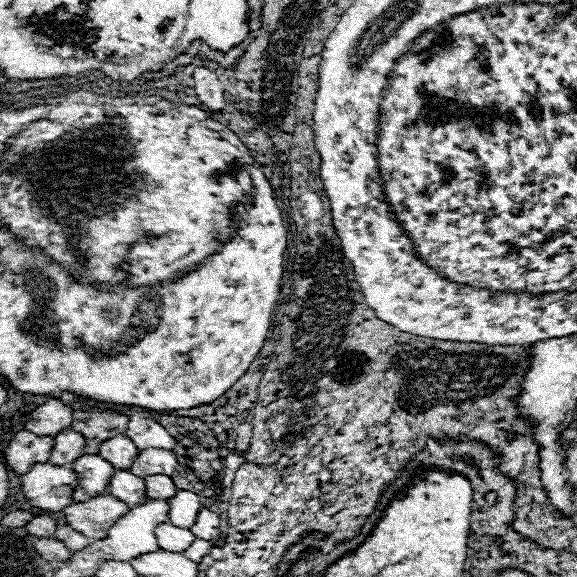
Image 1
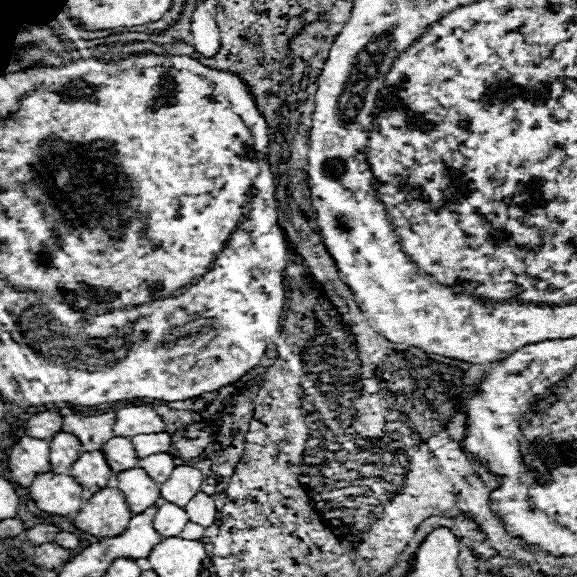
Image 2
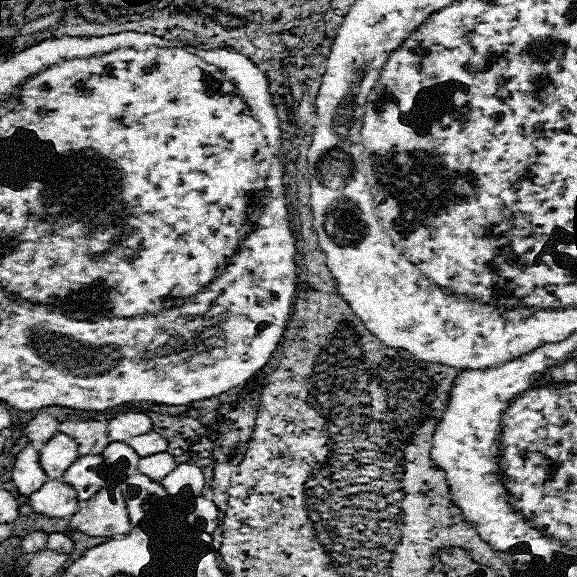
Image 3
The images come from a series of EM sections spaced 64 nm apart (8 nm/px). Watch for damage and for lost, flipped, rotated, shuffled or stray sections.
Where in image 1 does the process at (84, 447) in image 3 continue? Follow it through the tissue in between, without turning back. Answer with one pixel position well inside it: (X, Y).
(96, 428)

